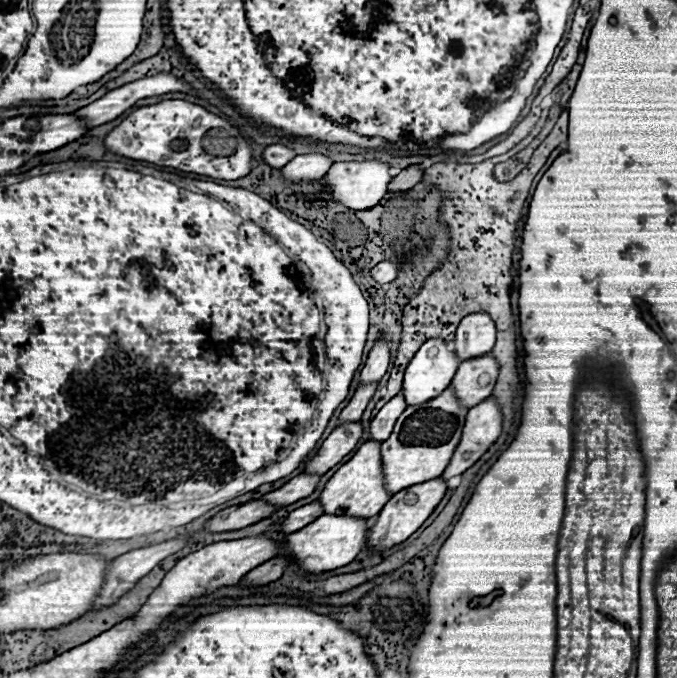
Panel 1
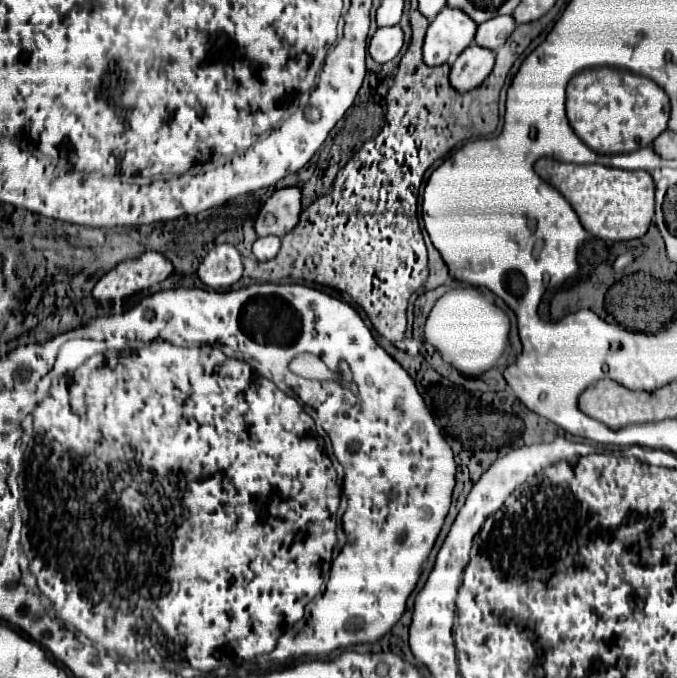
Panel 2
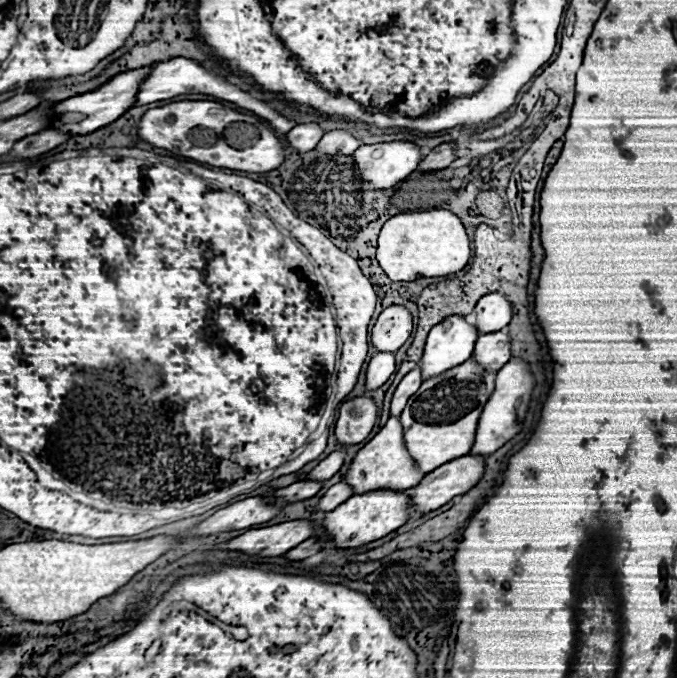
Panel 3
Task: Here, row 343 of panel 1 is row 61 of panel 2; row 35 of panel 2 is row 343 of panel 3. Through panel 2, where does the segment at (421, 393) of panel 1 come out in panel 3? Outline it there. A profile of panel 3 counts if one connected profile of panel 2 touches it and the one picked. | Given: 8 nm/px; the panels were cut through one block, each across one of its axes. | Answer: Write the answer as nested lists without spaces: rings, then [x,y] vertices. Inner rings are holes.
[[[448,316],[444,318],[440,324],[436,324],[426,340],[426,348],[422,354],[422,378],[432,378],[434,374],[442,374],[444,370],[450,370],[452,366],[458,366],[462,362],[466,362],[472,356],[474,350],[474,342],[478,338],[478,330],[474,324],[470,324],[464,316]]]

